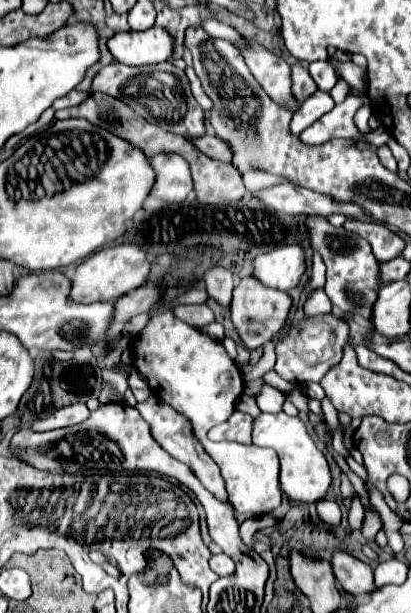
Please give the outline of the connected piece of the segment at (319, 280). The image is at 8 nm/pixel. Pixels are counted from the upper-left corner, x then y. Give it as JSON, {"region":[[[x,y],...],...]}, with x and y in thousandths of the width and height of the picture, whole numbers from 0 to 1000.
{"region":[[[766,413],[762,416],[762,445],[757,445],[757,458],[742,468],[742,481],[752,485],[762,475],[786,471],[786,465],[791,465],[791,429],[776,419],[776,413]]]}

